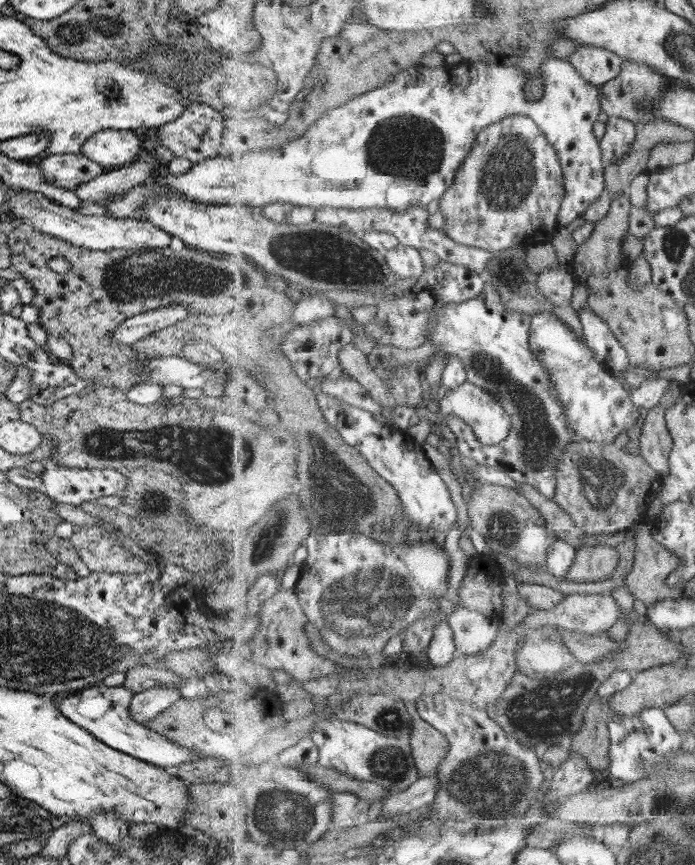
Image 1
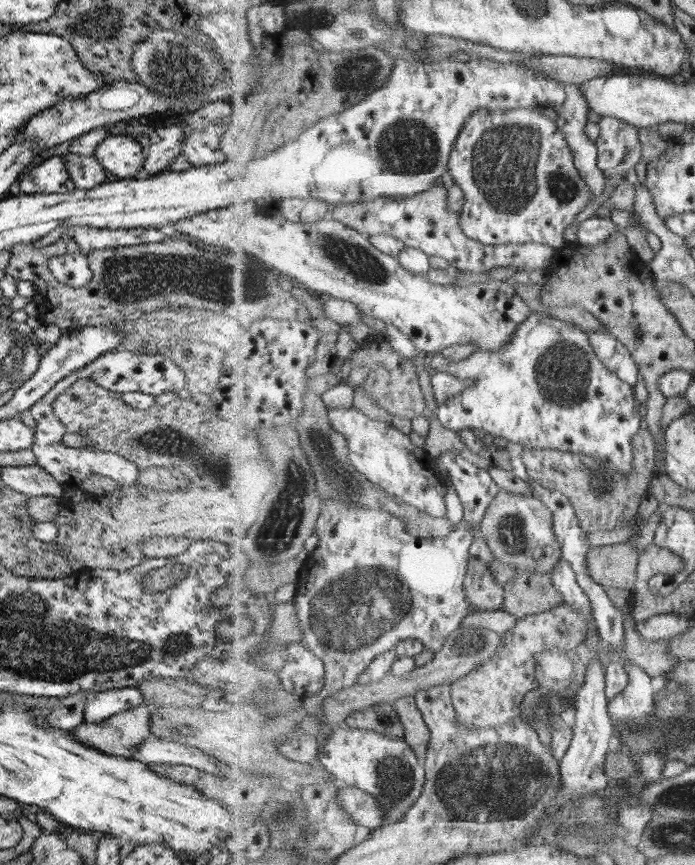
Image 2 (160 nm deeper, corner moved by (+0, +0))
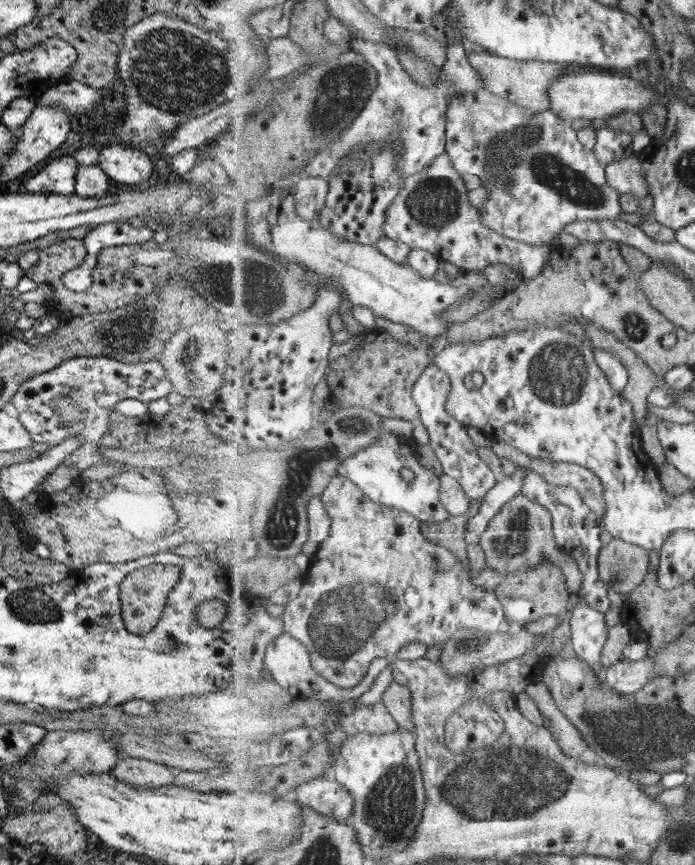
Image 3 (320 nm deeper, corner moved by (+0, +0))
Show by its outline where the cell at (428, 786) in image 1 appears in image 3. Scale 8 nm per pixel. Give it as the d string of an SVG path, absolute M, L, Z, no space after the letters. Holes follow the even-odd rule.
M332 776L303 782L293 792L300 804L304 802L317 812L342 823L347 823L354 811L354 796Z

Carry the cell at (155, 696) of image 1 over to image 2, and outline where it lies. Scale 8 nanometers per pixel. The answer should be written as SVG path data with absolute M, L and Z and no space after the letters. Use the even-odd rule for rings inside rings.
M141 702L141 705L122 710L97 724L81 722L76 727L70 729L70 732L72 732L72 736L76 740L80 740L81 744L89 748L96 748L109 756L132 758L134 748L137 748L150 734L149 720L148 706Z

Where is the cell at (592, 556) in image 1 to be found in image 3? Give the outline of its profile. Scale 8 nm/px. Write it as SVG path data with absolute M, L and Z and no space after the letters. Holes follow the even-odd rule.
M615 539L603 546L599 554L600 577L616 595L631 593L647 578L649 551L639 546Z

